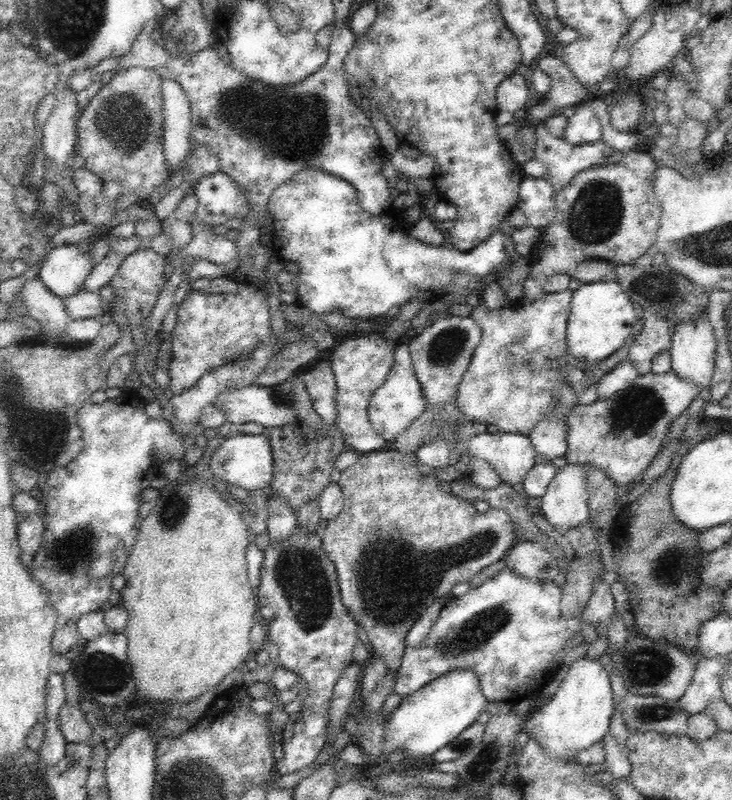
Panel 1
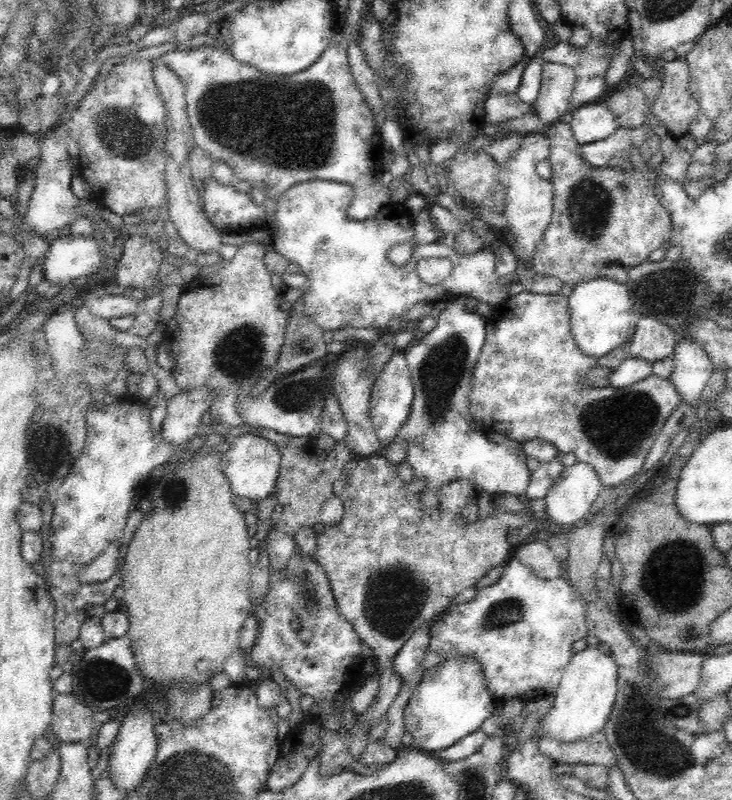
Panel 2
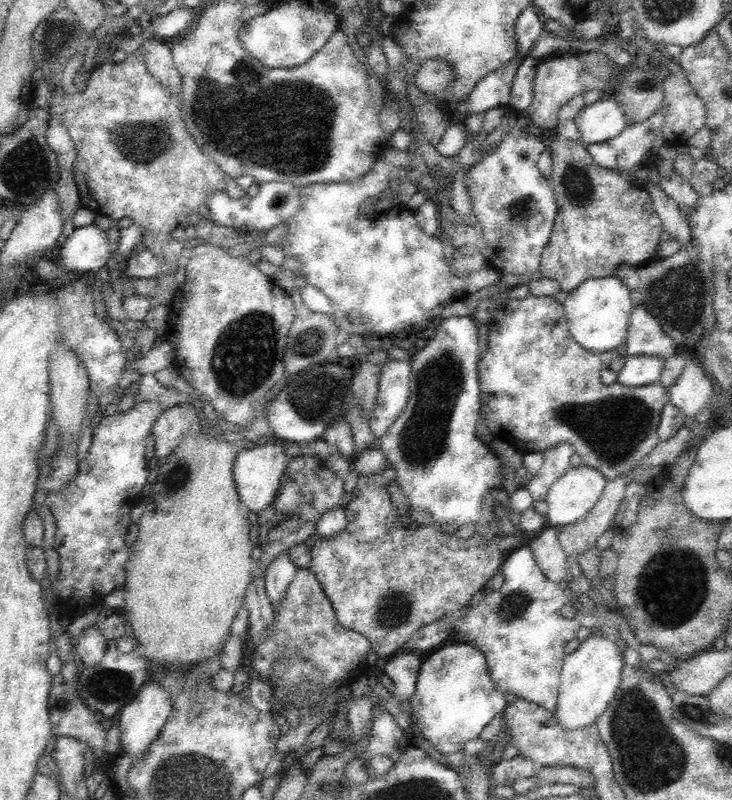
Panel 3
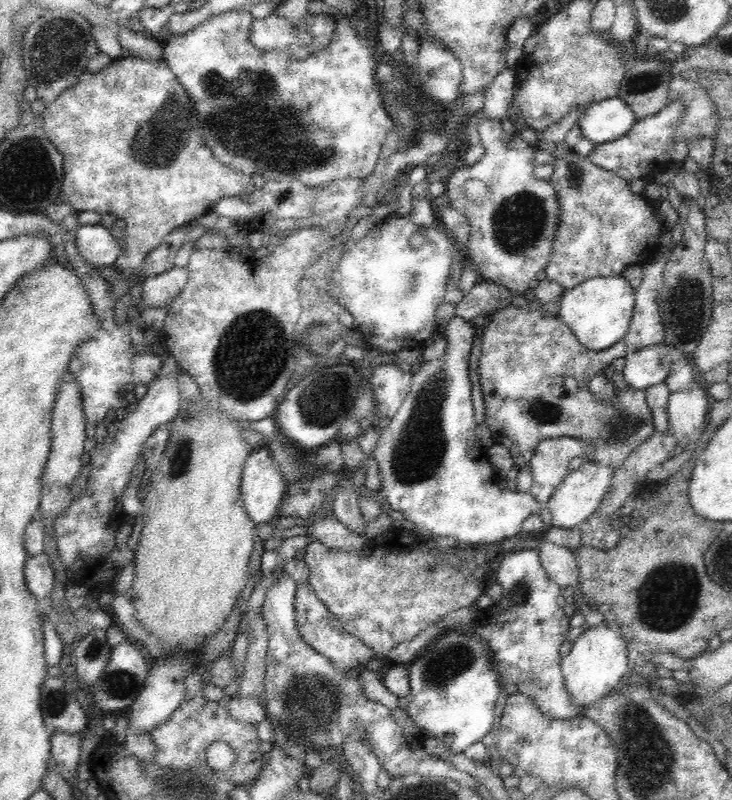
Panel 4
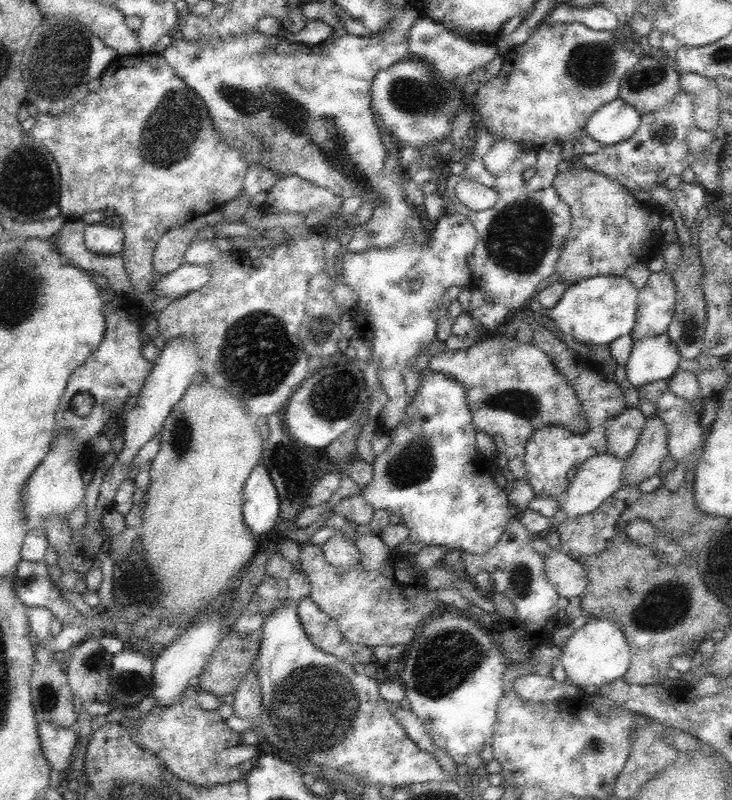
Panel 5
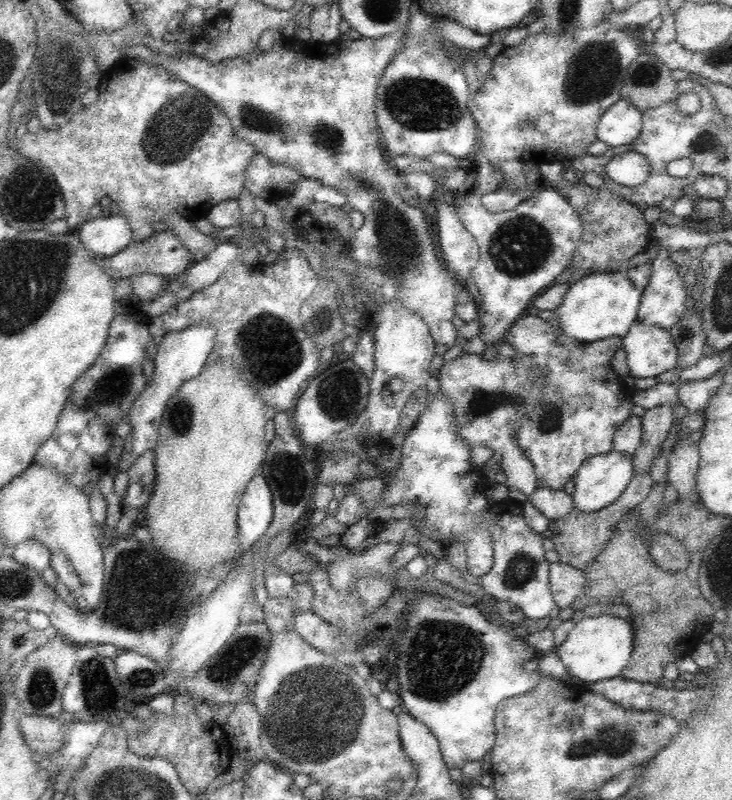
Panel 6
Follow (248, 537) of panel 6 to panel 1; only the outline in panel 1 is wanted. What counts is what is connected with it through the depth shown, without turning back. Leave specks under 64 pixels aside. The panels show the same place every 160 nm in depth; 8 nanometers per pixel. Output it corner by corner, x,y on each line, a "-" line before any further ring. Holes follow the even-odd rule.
263,434
225,438
224,442
214,450
214,454
208,462
208,470
210,470
208,474
221,486
234,484
248,491
270,486
274,465
272,452
268,437

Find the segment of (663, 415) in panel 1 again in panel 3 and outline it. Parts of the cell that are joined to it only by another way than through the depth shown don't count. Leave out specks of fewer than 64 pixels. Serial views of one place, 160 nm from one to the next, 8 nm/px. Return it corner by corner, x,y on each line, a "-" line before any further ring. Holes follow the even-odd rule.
529,293
520,300
507,298
491,319
486,336
488,348
477,364
486,423
494,438
504,440
522,454
570,444
583,463
598,469
606,480
614,480
628,474
660,442
657,428
660,414
669,401
668,389
660,382
640,387
604,385
601,371
609,366
614,352
597,354
577,344
569,334
563,308
554,296

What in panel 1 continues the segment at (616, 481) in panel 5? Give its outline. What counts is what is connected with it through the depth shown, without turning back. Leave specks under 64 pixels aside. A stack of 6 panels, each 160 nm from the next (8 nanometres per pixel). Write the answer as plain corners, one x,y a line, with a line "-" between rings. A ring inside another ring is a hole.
568,463
560,468
541,497
542,505
538,511
550,522
556,532
564,535
568,529
577,527
586,519
589,512
584,465

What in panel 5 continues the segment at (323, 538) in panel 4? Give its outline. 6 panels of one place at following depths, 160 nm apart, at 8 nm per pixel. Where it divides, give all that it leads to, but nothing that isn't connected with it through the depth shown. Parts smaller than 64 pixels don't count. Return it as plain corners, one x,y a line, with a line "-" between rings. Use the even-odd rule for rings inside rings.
334,529
332,536
321,546
326,562
339,568
350,568
354,564
361,564
360,551
354,540
346,537
339,529

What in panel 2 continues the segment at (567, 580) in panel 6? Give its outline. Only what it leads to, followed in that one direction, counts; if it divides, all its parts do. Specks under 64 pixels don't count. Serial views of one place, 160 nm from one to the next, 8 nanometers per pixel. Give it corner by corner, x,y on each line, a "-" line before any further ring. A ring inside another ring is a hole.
532,538
514,548
516,550
513,550
512,555
515,555
515,558
528,567
535,576
546,580
554,580
560,576
562,561
556,557
545,539

